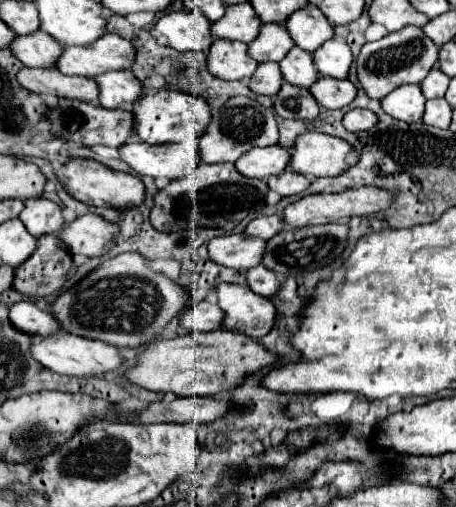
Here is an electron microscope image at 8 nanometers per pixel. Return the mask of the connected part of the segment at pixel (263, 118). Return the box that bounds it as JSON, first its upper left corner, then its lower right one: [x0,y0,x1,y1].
[200,97,278,163]

